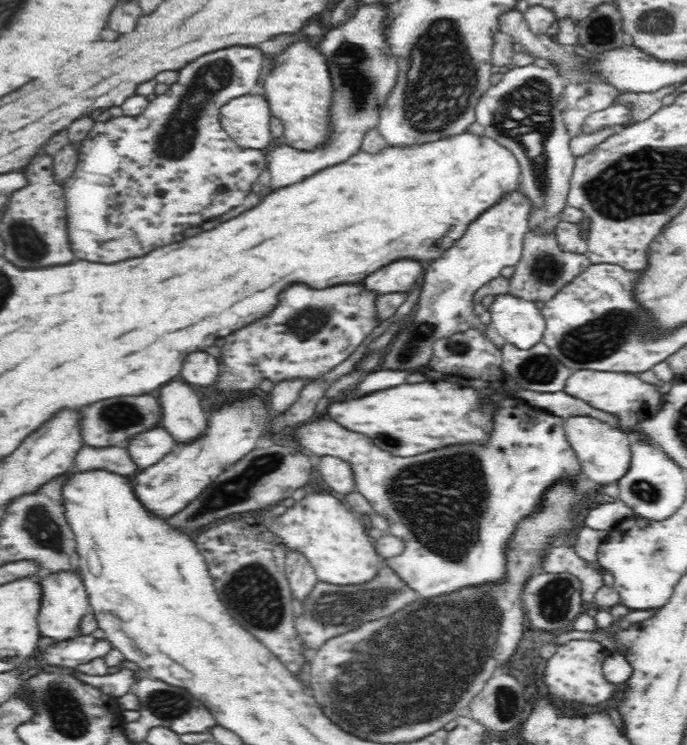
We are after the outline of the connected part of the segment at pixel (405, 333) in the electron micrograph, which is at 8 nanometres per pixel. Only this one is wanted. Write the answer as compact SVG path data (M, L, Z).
M516 190L500 204L482 213L452 249L425 266L419 279L423 283L418 304L382 352L378 368L414 370L426 366L433 357L433 344L438 339L448 338L477 324L473 296L478 288L500 277L501 269L515 266L520 260L523 240L527 235L527 205L521 192Z

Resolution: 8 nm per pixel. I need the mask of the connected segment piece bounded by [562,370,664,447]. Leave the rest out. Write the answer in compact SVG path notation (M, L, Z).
M574 370L566 378L562 390L571 397L586 402L597 414L614 417L615 427L628 433L632 443L642 441L642 444L656 447L656 442L640 426L662 410L660 406L664 395L658 392L658 386L642 381L635 373L630 374L630 371Z

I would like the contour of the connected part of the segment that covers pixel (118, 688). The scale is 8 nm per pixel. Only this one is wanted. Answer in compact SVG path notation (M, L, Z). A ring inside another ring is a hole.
M122 668L112 670L106 676L90 676L80 673L76 669L72 670L72 674L80 681L97 687L102 693L115 698L128 693L131 686L137 681L137 671Z

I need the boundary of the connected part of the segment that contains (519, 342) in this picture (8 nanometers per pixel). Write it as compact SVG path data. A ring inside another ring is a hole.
M508 293L499 294L495 296L489 312L496 332L520 350L536 346L544 336L545 318L533 301Z

